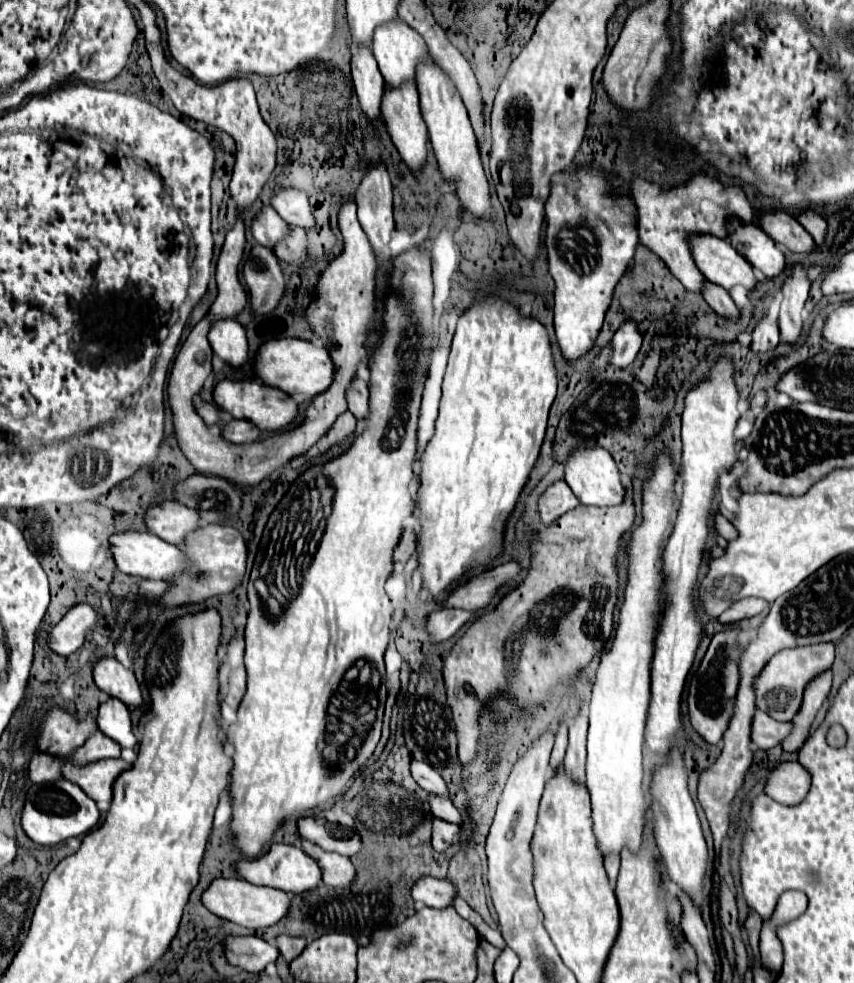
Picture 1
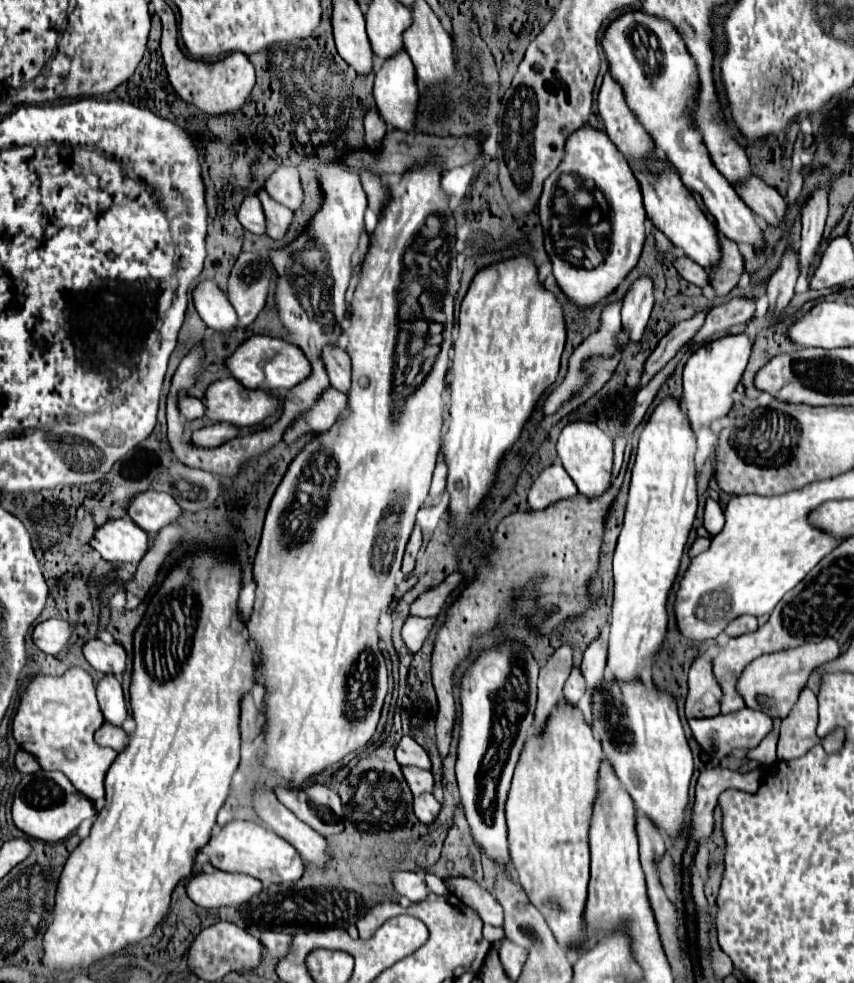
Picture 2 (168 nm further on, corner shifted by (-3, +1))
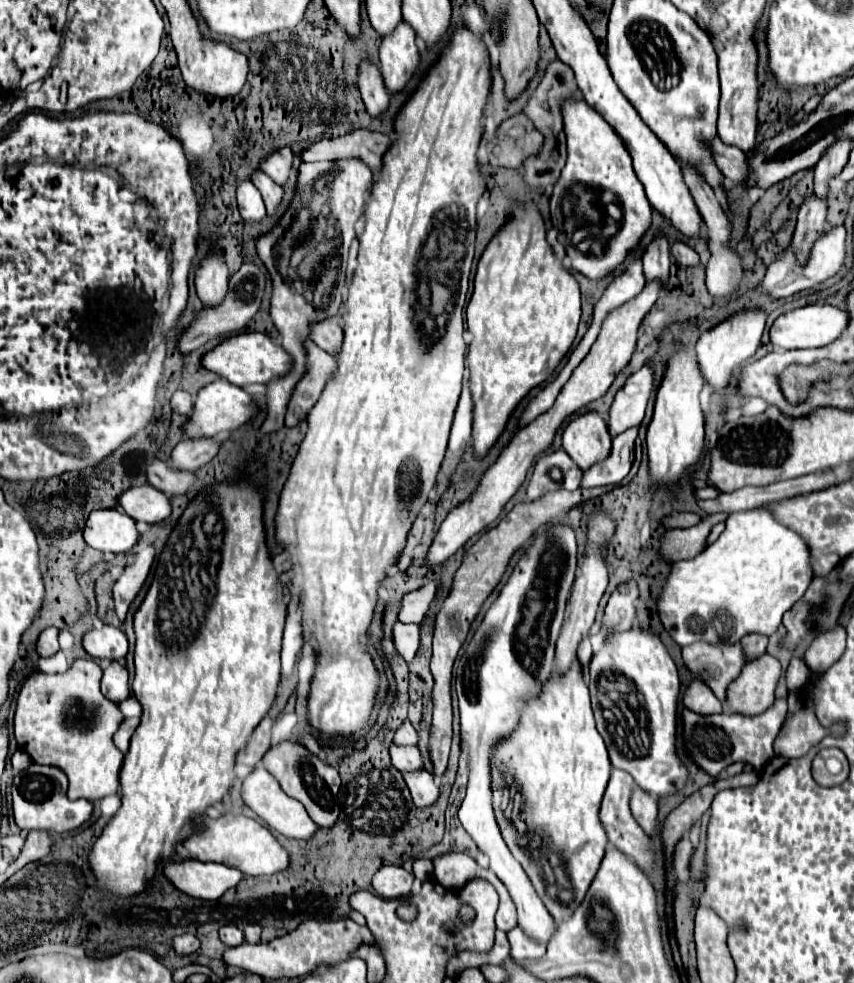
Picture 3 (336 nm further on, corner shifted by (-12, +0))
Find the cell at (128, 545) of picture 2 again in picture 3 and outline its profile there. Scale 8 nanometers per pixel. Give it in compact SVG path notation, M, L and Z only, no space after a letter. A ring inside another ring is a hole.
M119 509L93 511L85 523L83 535L89 547L107 555L127 553L139 541L137 523Z

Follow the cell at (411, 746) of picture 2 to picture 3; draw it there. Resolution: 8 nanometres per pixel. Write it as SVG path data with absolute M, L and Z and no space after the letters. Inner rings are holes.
M405 721L405 723L397 729L393 741L399 743L399 745L417 745L417 743L419 743L419 735L417 735L417 731L413 729L413 725L411 725L409 721Z

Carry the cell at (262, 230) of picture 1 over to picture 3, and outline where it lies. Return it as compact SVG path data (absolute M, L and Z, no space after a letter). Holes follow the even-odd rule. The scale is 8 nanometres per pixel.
M243 181L237 187L237 203L241 217L251 223L251 221L261 221L265 219L265 203L261 199L261 193L251 181Z

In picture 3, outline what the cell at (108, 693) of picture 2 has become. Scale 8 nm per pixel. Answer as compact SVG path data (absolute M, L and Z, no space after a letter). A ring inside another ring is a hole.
M117 661L109 663L103 671L103 679L101 679L101 691L107 699L111 699L113 703L121 703L125 701L131 691L129 691L129 675L127 669L121 667Z

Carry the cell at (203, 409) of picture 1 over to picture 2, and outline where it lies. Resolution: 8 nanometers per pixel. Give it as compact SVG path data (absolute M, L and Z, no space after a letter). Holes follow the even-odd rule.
M180 396L178 398L178 410L186 420L196 420L196 418L204 416L204 404L192 396Z

